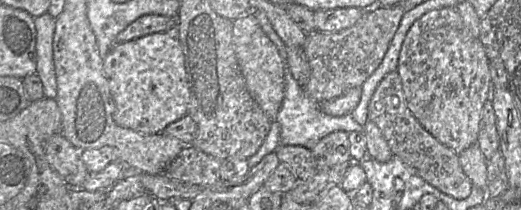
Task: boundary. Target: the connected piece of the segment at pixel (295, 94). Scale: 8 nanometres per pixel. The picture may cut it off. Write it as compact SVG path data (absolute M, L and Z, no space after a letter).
M286 65L284 98L275 120L280 125L280 146L302 146L311 150L322 138L335 131L351 133L364 130L351 114L339 117L327 115L320 110L319 103L306 96Z

